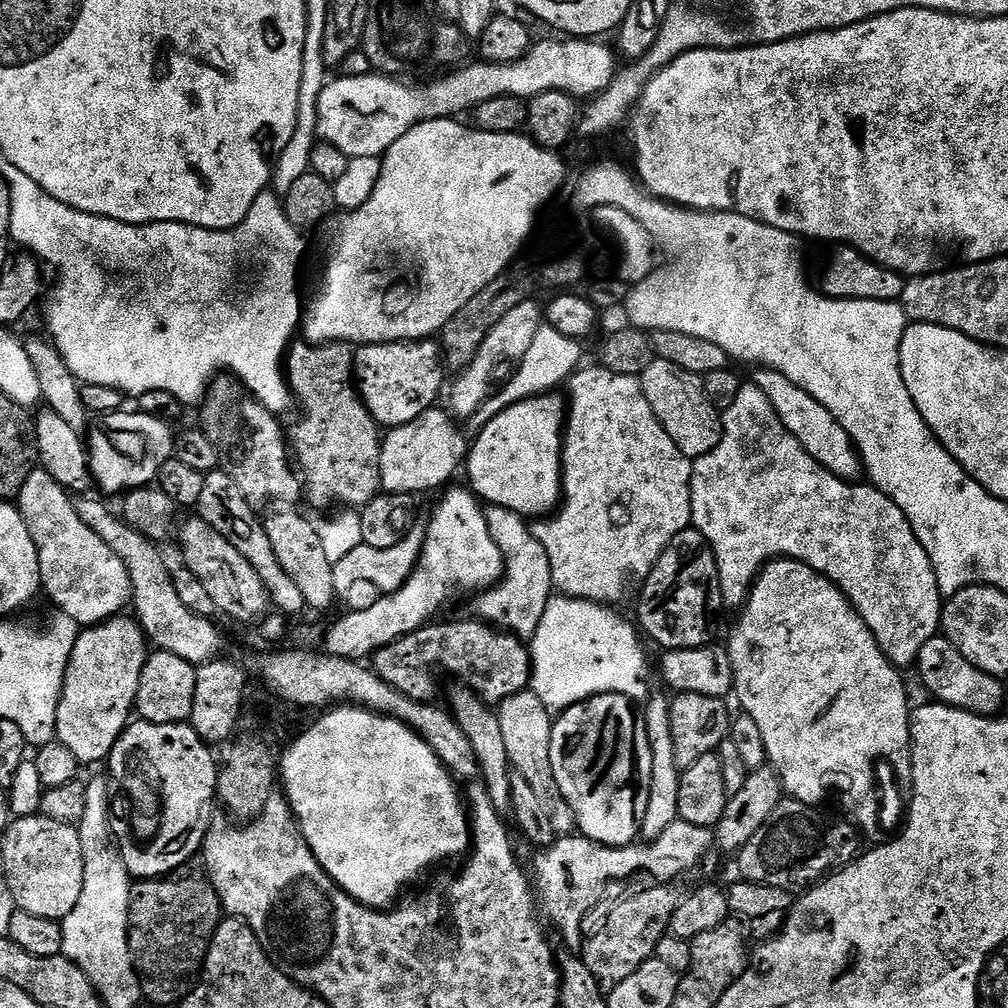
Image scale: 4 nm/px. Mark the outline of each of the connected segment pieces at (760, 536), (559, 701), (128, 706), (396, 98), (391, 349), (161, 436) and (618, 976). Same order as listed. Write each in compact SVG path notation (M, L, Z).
M755 386L741 387L738 399L730 405L730 410L723 412L722 423L724 433L718 442L718 446L714 446L714 450L710 450L710 454L697 456L692 460L691 527L700 531L702 538L712 549L716 559L716 569L720 579L719 599L720 596L724 599L726 607L739 610L743 608L744 601L748 599L748 593L752 591L752 583L756 580L760 569L769 560L779 560L781 558L797 560L806 566L810 566L815 572L822 574L839 588L842 595L854 606L854 610L862 618L862 622L866 622L866 626L870 630L870 634L874 634L882 654L893 666L901 670L911 669L916 663L918 654L922 654L922 646L926 646L926 642L930 642L941 631L940 613L944 610L944 600L940 594L938 578L934 574L934 566L930 562L922 542L918 542L906 514L902 514L902 510L898 510L896 503L886 494L879 492L877 488L873 488L864 482L839 480L837 476L830 474L830 470L826 470L821 464L814 462L814 458L810 458L810 454L806 454L806 450L802 450L802 446L798 446L798 438L791 436L786 430L786 426L782 426L774 406L770 406L766 394L762 394L762 390L758 390Z
M559 594L553 595L549 600L546 614L542 614L542 622L538 622L538 630L530 641L532 654L530 690L538 698L542 698L542 706L546 706L549 712L553 714L565 712L570 706L607 692L624 696L633 702L647 701L650 695L648 660L644 657L643 646L640 645L641 633L631 619L623 620L616 611L617 609L612 606L569 600Z
M113 618L102 624L88 626L81 631L74 642L74 650L70 654L70 662L64 679L64 689L58 702L58 718L56 719L56 740L81 765L96 764L107 761L112 755L112 748L118 742L134 716L138 682L142 678L144 663L150 655L150 644L144 635L144 629L135 619Z
M564 38L560 40L544 40L533 43L518 62L513 64L490 64L479 62L469 68L460 68L441 80L432 80L429 84L403 84L400 78L393 78L383 74L371 74L364 77L348 77L341 75L340 80L329 79L318 98L318 126L319 139L330 147L336 147L338 151L349 158L370 158L371 156L383 157L384 153L402 138L415 124L421 124L423 120L447 120L459 117L459 112L475 109L477 104L493 100L499 96L516 96L525 102L538 94L547 92L564 92L568 96L577 98L595 98L604 92L612 84L618 71L618 56L606 45L600 44L596 38Z
M432 338L398 344L366 344L354 352L354 383L360 400L385 429L414 422L414 418L433 407L439 401L436 399L444 384L444 372L441 345Z
M121 410L101 416L95 423L87 429L86 447L88 465L97 489L100 487L104 492L127 494L149 487L159 477L164 463L173 459L173 425L158 418L150 418L135 410Z
M651 886L620 900L608 912L604 925L583 941L582 959L585 966L594 974L601 988L617 988L630 974L634 974L648 960L656 955L658 942L668 932L670 918L678 910L682 896L672 886Z

